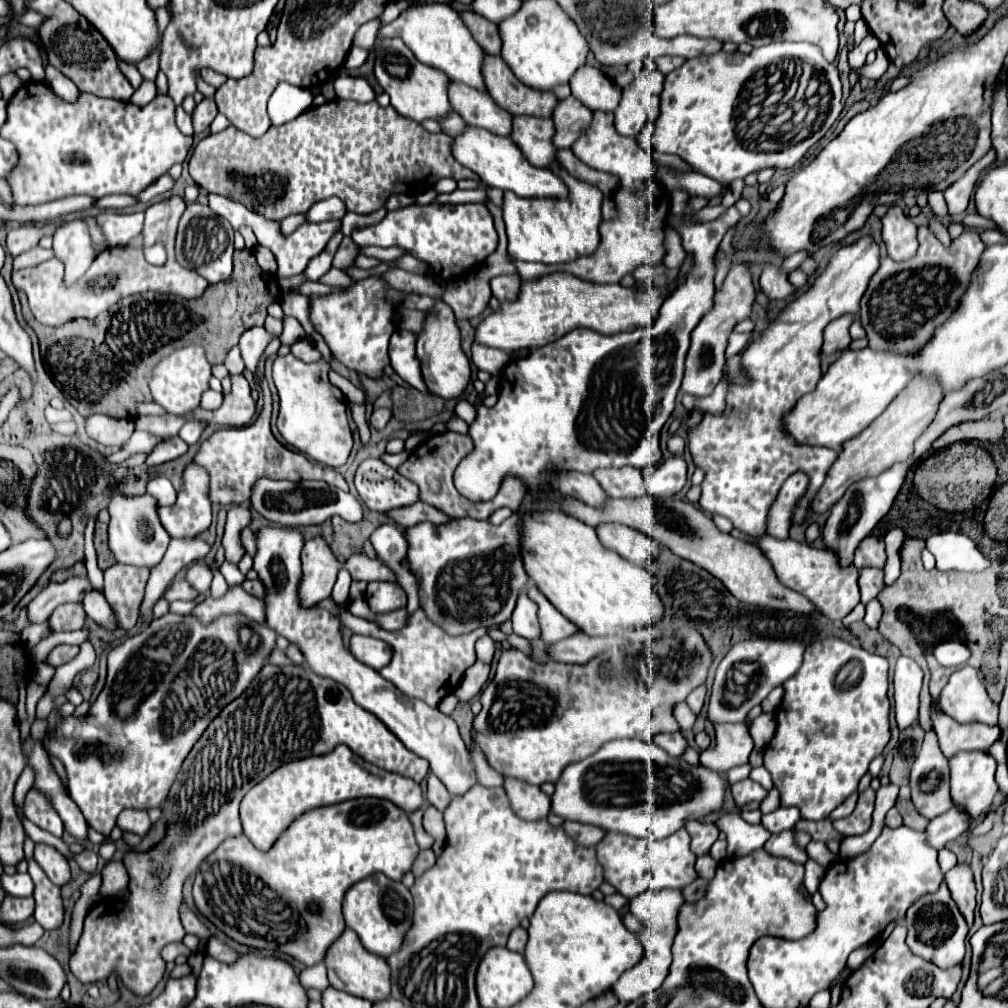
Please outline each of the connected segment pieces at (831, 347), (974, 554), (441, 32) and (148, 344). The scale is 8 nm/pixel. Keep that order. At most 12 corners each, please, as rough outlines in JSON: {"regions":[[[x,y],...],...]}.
{"regions":[[[844,314],[824,330],[822,354],[830,356],[850,344],[856,314]],[[962,532],[926,540],[938,570],[986,570],[992,562]],[[444,2],[408,6],[384,36],[484,90],[484,52]],[[234,251],[204,298],[144,292],[42,326],[44,370],[82,416],[136,418],[164,356],[222,364],[264,324],[276,276]]]}

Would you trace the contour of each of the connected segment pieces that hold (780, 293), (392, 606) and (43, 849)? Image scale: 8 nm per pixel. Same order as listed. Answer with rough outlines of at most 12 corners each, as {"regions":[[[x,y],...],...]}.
{"regions":[[[766,266],[760,292],[782,300],[794,292],[780,266]],[[368,582],[364,598],[374,614],[406,606],[396,582]],[[34,846],[34,858],[56,886],[70,880],[68,860],[54,846]]]}

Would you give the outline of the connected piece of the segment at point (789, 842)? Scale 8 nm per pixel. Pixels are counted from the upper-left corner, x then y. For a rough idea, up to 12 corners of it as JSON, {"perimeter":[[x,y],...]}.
{"perimeter":[[792,830],[772,834],[762,848],[770,856],[784,856],[804,864]]}

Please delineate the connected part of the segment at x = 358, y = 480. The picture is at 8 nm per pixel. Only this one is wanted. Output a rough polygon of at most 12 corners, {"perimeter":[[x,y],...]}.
{"perimeter":[[378,458],[358,466],[354,486],[376,512],[418,500],[418,486]]}

